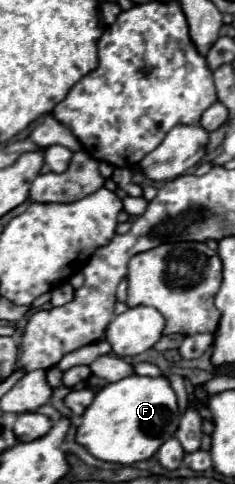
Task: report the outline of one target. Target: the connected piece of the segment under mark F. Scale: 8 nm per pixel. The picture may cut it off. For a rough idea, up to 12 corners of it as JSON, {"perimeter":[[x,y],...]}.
{"perimeter":[[124,377],[82,413],[76,441],[120,465],[180,423],[164,377]]}

